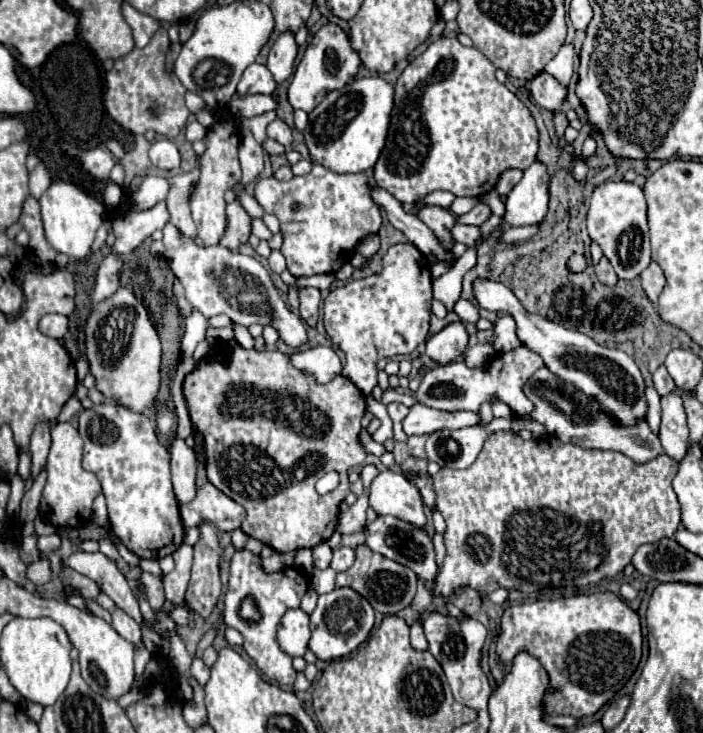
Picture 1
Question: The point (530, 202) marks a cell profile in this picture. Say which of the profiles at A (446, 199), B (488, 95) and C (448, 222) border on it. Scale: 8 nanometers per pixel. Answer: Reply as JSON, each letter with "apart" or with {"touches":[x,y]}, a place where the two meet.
{"A":"apart","B":{"touches":[529,165]},"C":"apart"}

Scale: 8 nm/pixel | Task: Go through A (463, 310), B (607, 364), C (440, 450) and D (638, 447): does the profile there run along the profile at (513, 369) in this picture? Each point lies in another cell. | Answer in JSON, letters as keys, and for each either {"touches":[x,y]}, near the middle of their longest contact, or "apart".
{"A":"apart","B":{"touches":[535,352]},"C":{"touches":[521,419]},"D":{"touches":[527,395]}}

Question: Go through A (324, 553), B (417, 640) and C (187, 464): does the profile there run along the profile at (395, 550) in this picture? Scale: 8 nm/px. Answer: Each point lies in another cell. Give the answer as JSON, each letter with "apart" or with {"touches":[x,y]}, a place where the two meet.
{"A":"apart","B":"apart","C":"apart"}

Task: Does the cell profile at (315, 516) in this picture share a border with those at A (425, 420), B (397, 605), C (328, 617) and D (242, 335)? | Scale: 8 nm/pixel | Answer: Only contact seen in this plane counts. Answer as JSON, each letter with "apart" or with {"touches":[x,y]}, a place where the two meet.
{"A":"apart","B":"apart","C":"apart","D":{"touches":[244,348]}}

